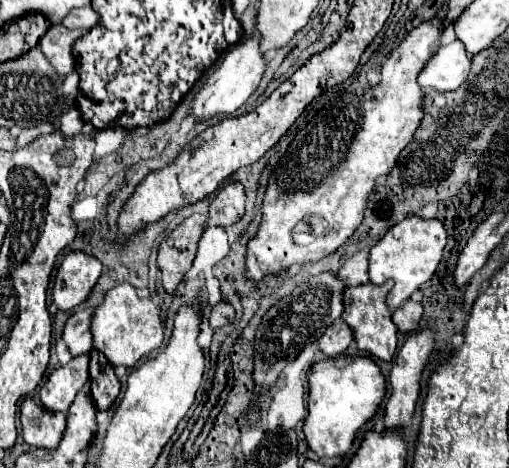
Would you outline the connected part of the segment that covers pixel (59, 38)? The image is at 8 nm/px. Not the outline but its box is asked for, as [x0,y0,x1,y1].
[39,26,83,76]

